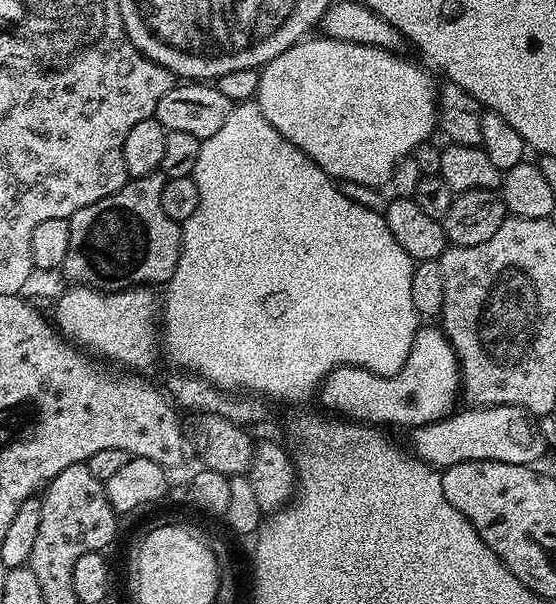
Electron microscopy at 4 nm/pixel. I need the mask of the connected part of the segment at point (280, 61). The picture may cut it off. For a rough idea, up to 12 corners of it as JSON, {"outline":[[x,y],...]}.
{"outline":[[325,35],[256,104],[335,182],[382,185],[438,124],[431,70]]}

